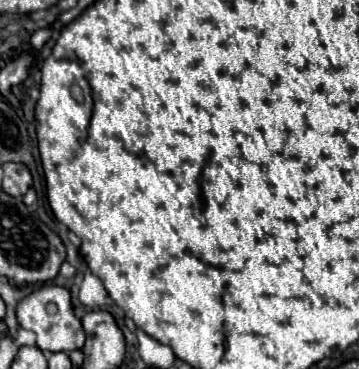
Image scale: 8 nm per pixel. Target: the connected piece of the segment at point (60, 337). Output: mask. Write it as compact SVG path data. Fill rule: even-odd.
M46 284L40 290L24 296L16 306L16 320L24 330L32 330L36 334L36 344L40 350L48 352L70 352L74 348L84 346L84 330L80 320L74 314L74 330L72 330L72 302L70 290Z

